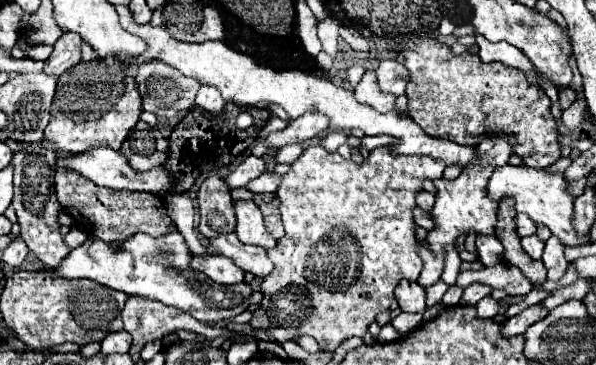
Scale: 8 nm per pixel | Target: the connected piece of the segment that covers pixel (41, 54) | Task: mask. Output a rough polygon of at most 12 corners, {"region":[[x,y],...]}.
{"region":[[20,32],[18,46],[34,60],[48,60],[52,46],[28,46]]}

